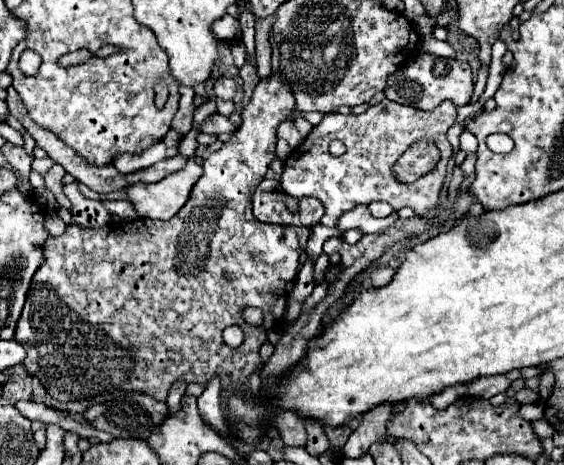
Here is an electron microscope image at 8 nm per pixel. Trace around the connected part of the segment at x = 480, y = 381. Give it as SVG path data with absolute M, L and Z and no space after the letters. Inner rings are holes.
M494 375L494 377L478 377L474 381L466 383L468 395L480 397L480 399L490 399L496 393L504 393L510 387L510 379L504 375Z

